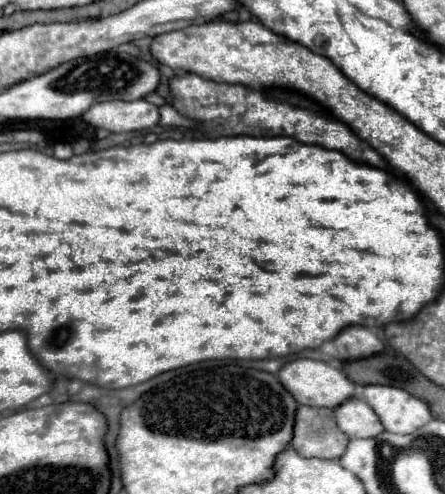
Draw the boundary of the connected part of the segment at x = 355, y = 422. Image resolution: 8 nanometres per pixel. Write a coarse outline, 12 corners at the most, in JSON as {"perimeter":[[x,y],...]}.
{"perimeter":[[352,397],[334,409],[348,437],[376,437],[384,431],[378,415]]}

